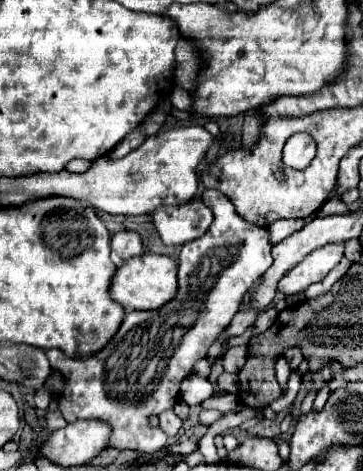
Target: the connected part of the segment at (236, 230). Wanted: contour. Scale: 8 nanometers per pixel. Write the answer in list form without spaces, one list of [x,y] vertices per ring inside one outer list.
[[[203,191],[203,203],[213,211],[213,223],[209,231],[183,245],[179,253],[179,273],[177,273],[177,293],[171,301],[155,311],[129,311],[115,333],[115,337],[97,353],[89,357],[69,357],[61,349],[47,349],[53,371],[61,371],[67,379],[65,391],[59,395],[59,409],[67,421],[79,419],[101,419],[113,427],[111,447],[131,449],[131,441],[145,441],[147,437],[133,437],[141,419],[147,423],[151,415],[163,411],[163,385],[171,385],[171,379],[181,379],[191,375],[195,361],[207,355],[207,347],[219,337],[219,333],[231,323],[233,315],[239,311],[245,293],[263,277],[271,265],[271,241],[267,227],[255,227],[255,223],[245,223],[245,219],[235,211],[231,201],[219,191]]]

